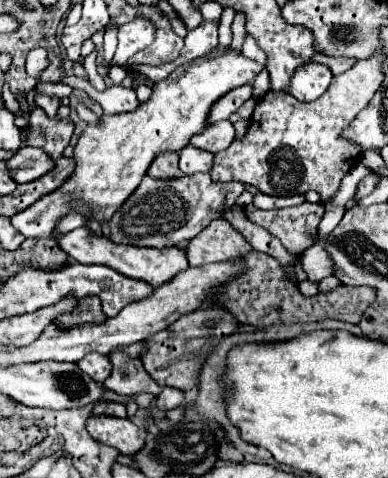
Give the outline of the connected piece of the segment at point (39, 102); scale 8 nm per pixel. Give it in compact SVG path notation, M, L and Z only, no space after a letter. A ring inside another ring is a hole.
M39 94L35 97L35 103L37 106L43 108L48 118L55 118L59 105L61 104L60 100L56 97L49 97L47 95Z

